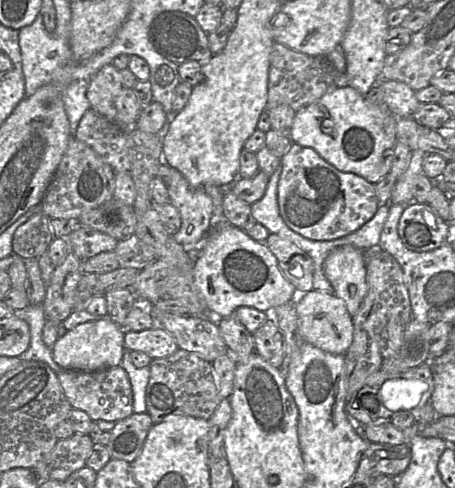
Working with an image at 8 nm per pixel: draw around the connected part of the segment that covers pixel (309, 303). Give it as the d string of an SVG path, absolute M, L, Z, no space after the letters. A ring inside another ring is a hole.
M311 290L296 304L299 332L303 340L327 353L345 355L353 341L353 317L334 294Z

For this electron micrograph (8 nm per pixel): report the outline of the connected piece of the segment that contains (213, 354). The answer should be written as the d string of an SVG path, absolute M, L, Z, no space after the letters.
M151 304L151 314L157 324L176 339L180 349L193 352L211 363L230 352L219 326L209 319L169 314L158 310L154 304Z

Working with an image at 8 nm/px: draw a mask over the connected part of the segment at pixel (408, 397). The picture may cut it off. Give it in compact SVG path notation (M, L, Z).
M388 379L379 389L379 393L374 395L379 404L393 413L400 410L419 410L419 398L427 390L425 382L416 379Z

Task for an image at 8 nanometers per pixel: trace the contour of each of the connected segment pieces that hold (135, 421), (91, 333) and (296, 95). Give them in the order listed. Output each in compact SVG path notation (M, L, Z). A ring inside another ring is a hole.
M147 412L133 413L128 418L117 421L107 445L112 459L132 463L140 454L153 424Z
M112 319L80 324L56 341L52 347L54 360L63 369L90 372L120 366L125 353L125 333Z
M275 42L270 53L268 102L266 110L288 105L296 112L336 88L349 86L346 72L338 71L325 56L311 56Z

